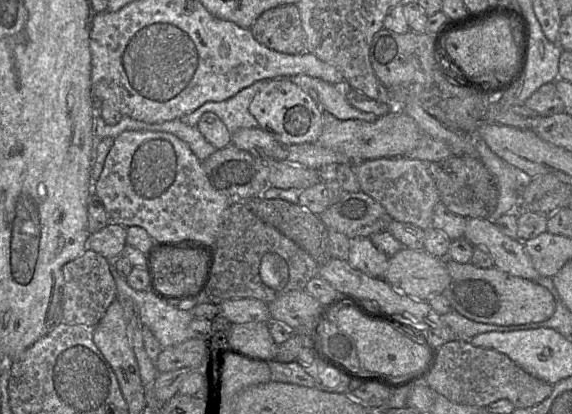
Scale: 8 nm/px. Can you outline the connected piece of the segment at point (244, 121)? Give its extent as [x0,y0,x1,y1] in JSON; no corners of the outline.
[178,81,268,134]

